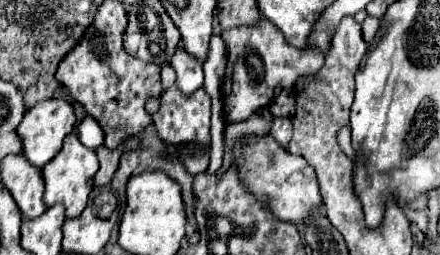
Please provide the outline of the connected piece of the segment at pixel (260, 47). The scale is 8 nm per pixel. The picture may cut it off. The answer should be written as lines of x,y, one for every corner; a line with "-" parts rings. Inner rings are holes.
270,24
270,28
240,26
224,30
222,40
226,42
228,50
226,78
222,84
224,116
228,124
248,120
254,112
270,104
276,86
292,88
300,76
310,76
312,72
318,72
318,68
322,68
324,64
324,52
320,52
318,48
310,48
310,52
304,52
290,46
274,24

